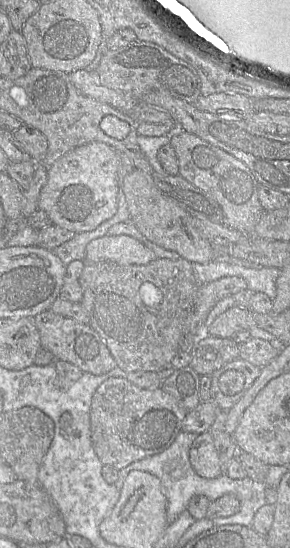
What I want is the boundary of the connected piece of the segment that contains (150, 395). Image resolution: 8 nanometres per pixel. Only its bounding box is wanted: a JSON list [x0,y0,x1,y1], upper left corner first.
[90,377,187,470]

